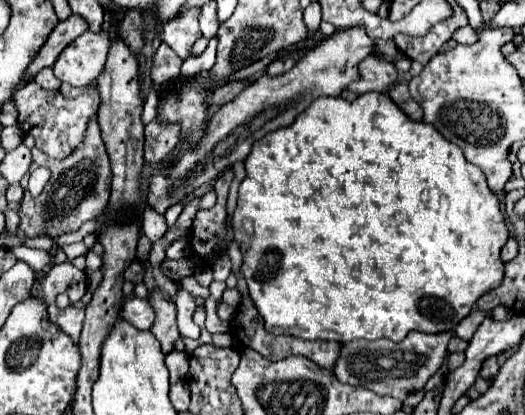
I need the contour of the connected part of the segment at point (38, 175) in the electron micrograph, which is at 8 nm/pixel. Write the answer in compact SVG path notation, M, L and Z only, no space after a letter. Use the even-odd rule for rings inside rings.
M39 167L30 174L28 190L32 196L38 196L50 179L50 171L45 167Z

